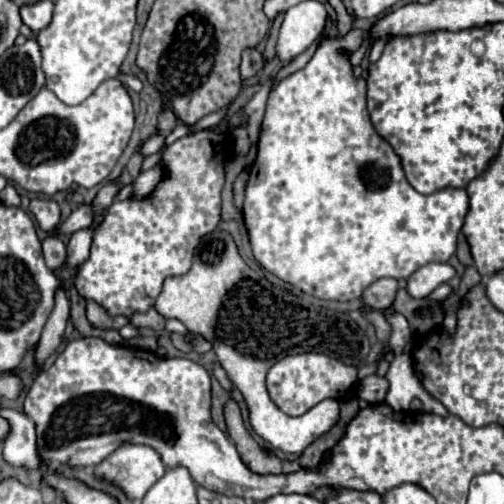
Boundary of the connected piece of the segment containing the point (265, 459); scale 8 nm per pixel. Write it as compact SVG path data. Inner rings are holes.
M234 400L226 402L224 408L224 416L226 416L226 426L228 426L228 434L234 440L240 458L244 460L244 464L256 472L256 474L284 474L284 472L294 472L300 466L296 462L288 462L288 460L280 460L276 454L266 452L258 446L258 442L250 436L250 432L244 428L242 424L242 416L240 416L240 408Z

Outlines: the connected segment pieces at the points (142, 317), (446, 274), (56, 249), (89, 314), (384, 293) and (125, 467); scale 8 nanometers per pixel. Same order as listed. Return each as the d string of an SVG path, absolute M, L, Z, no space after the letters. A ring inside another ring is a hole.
M150 308L146 314L138 314L130 318L130 322L136 326L136 328L152 328L152 330L164 330L164 324L166 324L166 318L160 316L154 308Z
M426 264L424 268L418 268L406 284L406 292L412 298L426 298L436 286L448 282L454 276L454 268L450 264Z
M48 236L42 242L42 250L44 250L44 260L46 260L50 270L56 270L64 262L64 258L66 258L66 246L56 236Z
M88 302L88 308L86 308L86 318L88 318L88 322L92 324L92 326L96 326L96 328L100 328L100 330L108 330L108 328L112 328L112 324L114 324L114 320L96 304L96 302Z
M380 278L364 290L362 298L374 310L384 310L392 304L392 300L396 296L396 290L398 290L398 280L396 278Z
M122 444L94 468L94 476L118 486L128 500L138 502L166 472L160 454L140 444Z

